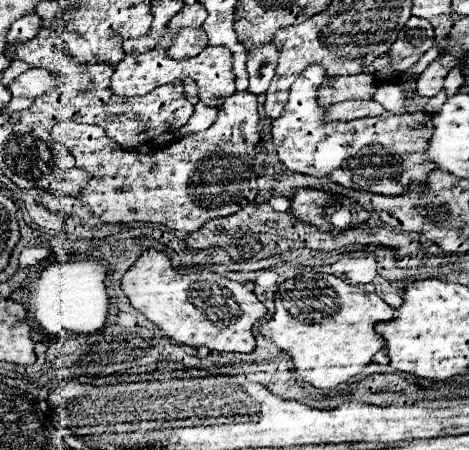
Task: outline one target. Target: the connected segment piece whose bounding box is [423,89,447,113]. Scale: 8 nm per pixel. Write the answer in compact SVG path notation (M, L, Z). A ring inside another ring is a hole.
M443 89L439 95L435 95L435 97L427 99L427 103L425 103L423 111L427 111L427 113L437 113L437 111L441 109L441 105L445 103L445 99L447 99L447 91Z

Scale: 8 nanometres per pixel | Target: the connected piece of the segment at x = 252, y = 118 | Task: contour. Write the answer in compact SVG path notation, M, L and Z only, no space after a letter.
M235 93L225 99L217 121L193 135L159 145L151 153L117 149L101 127L63 121L57 125L61 143L73 153L77 167L91 175L77 199L103 223L159 223L169 229L193 233L207 221L233 215L257 195L253 169L259 143L257 97Z

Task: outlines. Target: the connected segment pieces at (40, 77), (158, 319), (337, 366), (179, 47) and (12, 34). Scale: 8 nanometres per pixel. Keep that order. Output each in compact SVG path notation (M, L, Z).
M29 69L21 73L7 88L13 97L39 97L51 89L57 79L45 69Z
M145 249L135 265L123 275L121 289L129 303L153 321L167 337L211 351L251 353L255 349L253 323L265 315L265 305L253 291L213 271L179 273L167 253Z
M305 273L283 281L275 293L275 313L271 319L259 323L259 333L269 337L279 349L287 351L295 363L295 369L301 373L301 379L319 389L333 389L339 383L345 383L349 377L359 375L373 355L383 347L383 339L373 331L377 321L389 321L395 317L381 297L367 293L359 287L353 287L335 275L327 273Z
M202 27L197 31L191 31L191 29L185 29L181 31L171 49L169 49L169 55L175 57L175 59L187 59L187 57L195 57L197 53L203 51L203 47L207 47L208 39L205 39L205 33L203 33Z
M37 13L25 15L11 25L7 33L7 45L13 45L15 41L29 41L37 35L39 29L41 29L41 17Z

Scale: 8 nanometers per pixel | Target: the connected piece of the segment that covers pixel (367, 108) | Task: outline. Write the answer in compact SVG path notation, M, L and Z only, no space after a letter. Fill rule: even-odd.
M343 101L337 103L333 107L327 109L327 121L351 121L351 119L359 119L359 117L367 117L367 115L381 115L385 109L381 107L381 103L377 101Z

